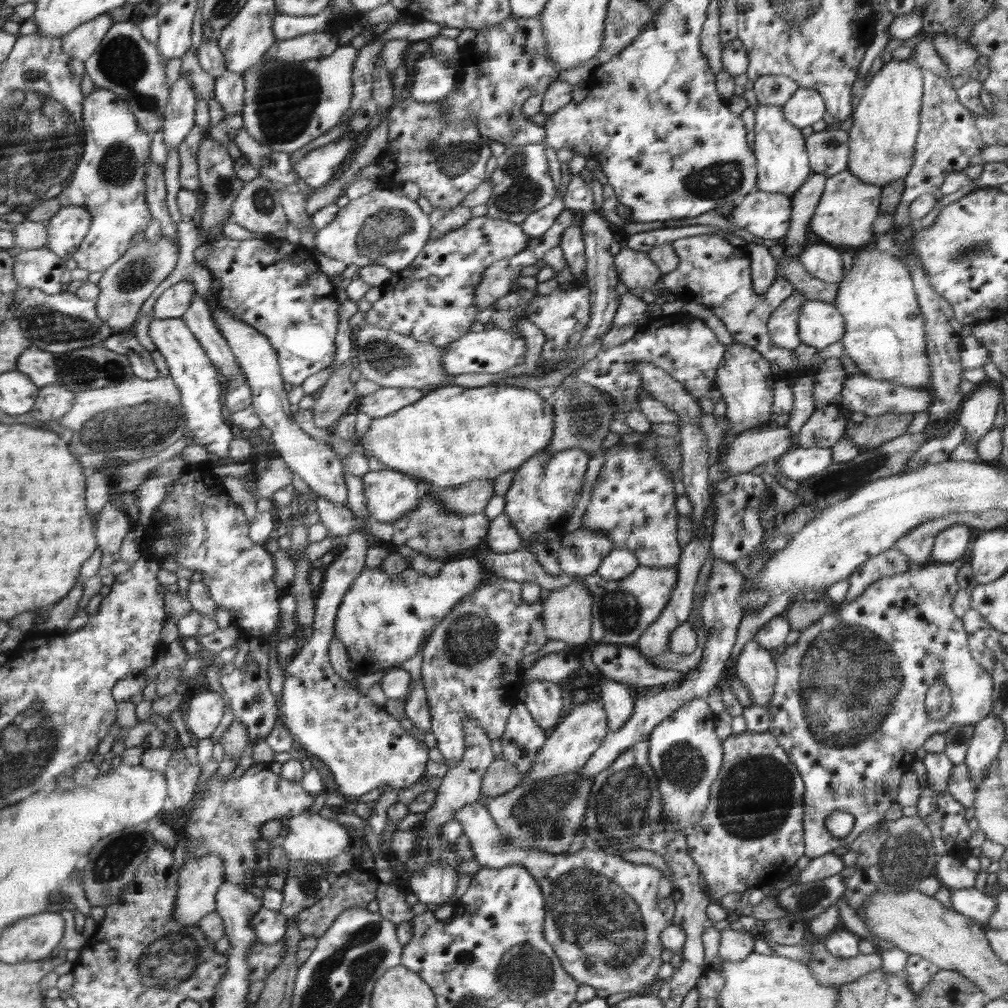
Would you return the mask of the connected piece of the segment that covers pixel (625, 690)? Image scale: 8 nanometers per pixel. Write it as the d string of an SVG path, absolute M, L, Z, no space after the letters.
M603 675L596 676L593 684L600 688L601 700L608 714L609 731L618 730L634 710L631 690L627 685Z

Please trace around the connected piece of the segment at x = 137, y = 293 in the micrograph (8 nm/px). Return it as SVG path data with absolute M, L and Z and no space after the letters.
M164 236L160 244L154 244L150 240L143 240L132 246L124 258L104 271L98 282L101 295L98 298L98 312L102 320L117 333L129 333L136 324L144 304L152 298L154 290L176 270L180 260L180 244L174 238Z

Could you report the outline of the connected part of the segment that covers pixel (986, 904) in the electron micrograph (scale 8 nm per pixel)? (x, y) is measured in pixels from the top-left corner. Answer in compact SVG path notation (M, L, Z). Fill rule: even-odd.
M975 887L953 889L950 896L951 909L962 915L969 916L976 922L985 925L994 913L996 902L995 893L985 894Z

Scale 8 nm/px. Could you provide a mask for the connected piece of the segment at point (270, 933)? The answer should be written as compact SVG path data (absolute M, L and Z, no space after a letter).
M260 908L250 920L257 942L274 944L284 939L288 931L288 919L276 910Z

